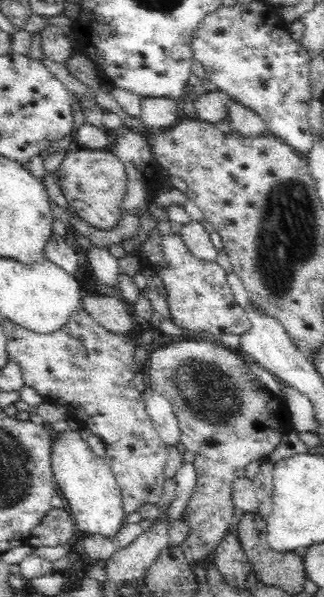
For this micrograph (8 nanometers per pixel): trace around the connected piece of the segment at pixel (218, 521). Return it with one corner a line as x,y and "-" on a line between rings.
178,341
178,343
172,343
172,345
165,345
152,351
152,355
147,359
148,373
150,376
150,386
160,392
164,397
167,397
171,402
173,407
173,412
175,413
176,420
178,420
178,426
181,434
181,442
185,445
188,451
192,451
195,454
195,460
193,465
197,473
197,482
192,489
192,494
188,502
186,503
186,508
183,511
178,522
186,524
188,526
188,535
186,539
179,545
180,550
184,552
185,560
188,564
206,566
211,563
212,559
215,557
214,550
222,543
225,539
227,533
230,530
236,529
236,521
239,515
238,510
234,507
231,500
232,494
232,483
236,478
246,475
246,467
252,463
252,461
262,461
267,458
267,455
274,451
275,447
282,441
282,437
290,432
291,426
289,421
289,410
284,407
284,404
278,400
278,396
272,394
268,390
264,390
258,386
252,386
252,382
248,380
248,377
244,376
240,370
238,370
238,365
240,365
240,360
243,360
236,351
228,350
228,347
220,345
219,343
208,343
208,341

